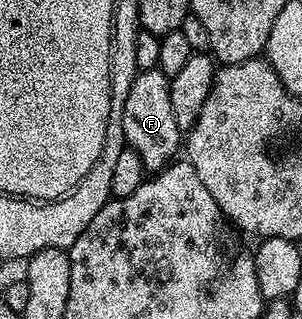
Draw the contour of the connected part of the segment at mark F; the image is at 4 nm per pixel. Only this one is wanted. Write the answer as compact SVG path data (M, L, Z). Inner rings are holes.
M159 68L137 71L134 82L130 85L130 94L126 94L126 106L122 110L122 130L127 147L136 151L138 158L142 158L145 169L155 174L172 163L176 152L182 148L182 133L178 122L174 122L174 109L170 106L170 77Z

